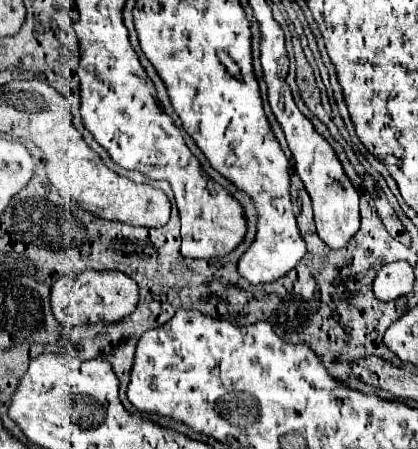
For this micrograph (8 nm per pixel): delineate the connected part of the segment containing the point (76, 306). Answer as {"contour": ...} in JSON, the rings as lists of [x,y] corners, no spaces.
{"contour":[[[86,269],[74,277],[60,277],[52,285],[52,313],[64,327],[92,325],[100,321],[118,321],[130,315],[138,303],[138,285],[120,271],[92,271]]]}

